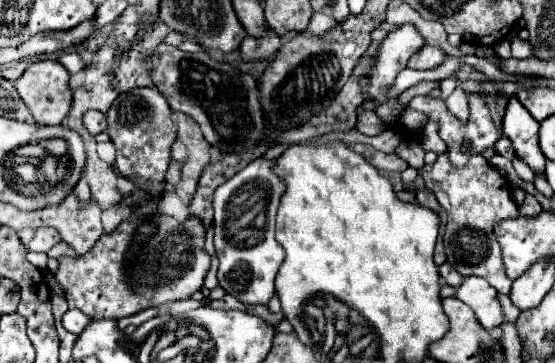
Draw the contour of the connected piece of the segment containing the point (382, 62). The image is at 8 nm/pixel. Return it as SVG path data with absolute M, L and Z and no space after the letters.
M404 24L398 30L390 32L382 46L376 50L376 64L372 74L368 76L370 98L382 100L388 88L392 86L396 74L406 68L408 58L424 46L424 38L420 38L418 30L412 24Z

